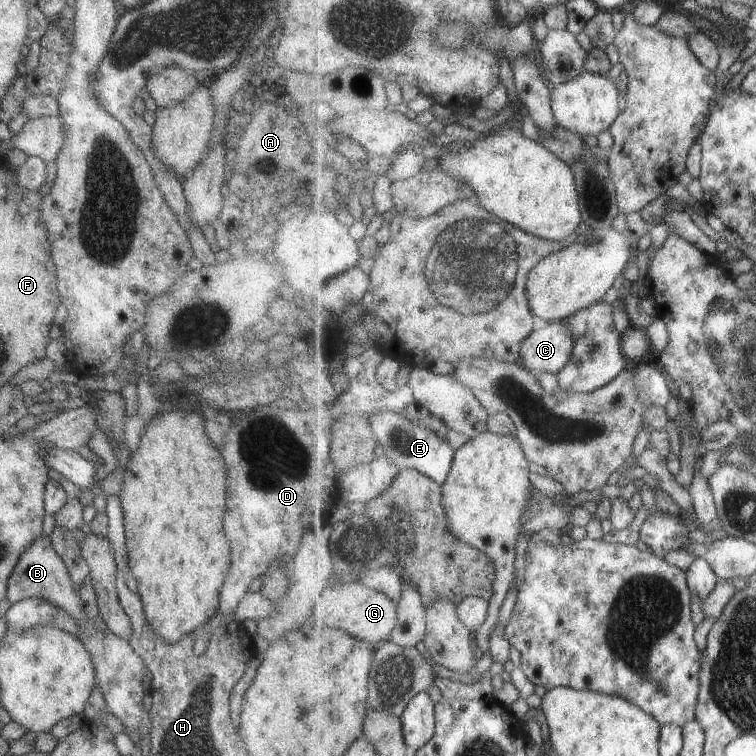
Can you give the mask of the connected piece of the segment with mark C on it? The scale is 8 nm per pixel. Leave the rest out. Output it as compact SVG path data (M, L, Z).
M548 321L524 340L520 363L530 371L558 374L571 360L575 344L576 338L568 323Z

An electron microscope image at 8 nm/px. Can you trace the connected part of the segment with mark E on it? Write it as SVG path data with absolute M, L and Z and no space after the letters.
M382 410L368 415L373 432L378 438L386 456L392 463L402 469L419 469L423 474L434 478L439 484L443 484L452 469L456 452L446 436L429 427L416 424L405 413Z

